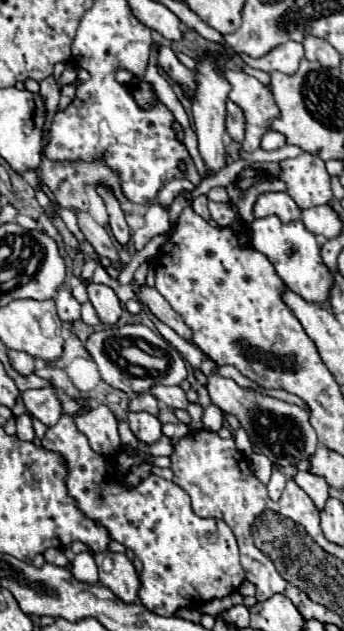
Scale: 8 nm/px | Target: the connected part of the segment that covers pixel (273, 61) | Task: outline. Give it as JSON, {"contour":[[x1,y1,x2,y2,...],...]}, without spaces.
{"contour":[[287,42,265,54,263,58,249,58,243,56,243,62,251,68,263,70,263,72,283,72,283,74,295,74,297,66,303,58,303,44,299,42]]}

